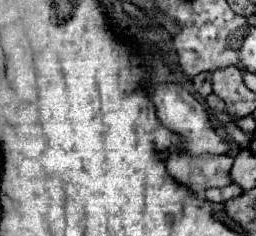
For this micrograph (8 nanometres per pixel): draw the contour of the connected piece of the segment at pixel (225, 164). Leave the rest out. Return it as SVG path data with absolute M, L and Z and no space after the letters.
M173 152L165 160L169 176L189 188L193 194L203 196L207 188L223 188L225 184L231 184L229 170L233 166L233 156L223 154L223 156L213 156L213 154L203 154L203 156L189 156L183 152Z

